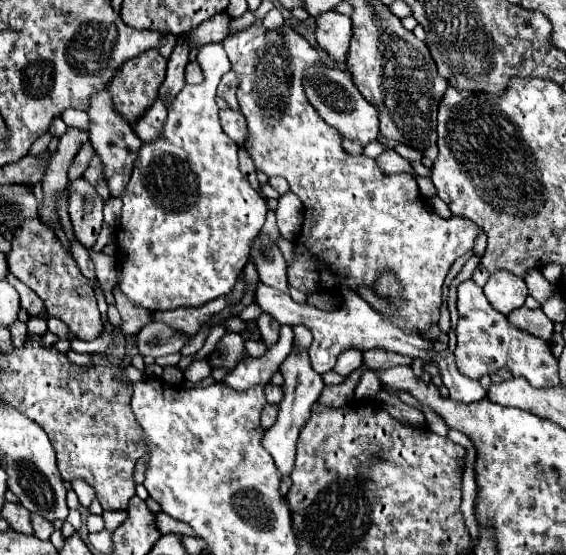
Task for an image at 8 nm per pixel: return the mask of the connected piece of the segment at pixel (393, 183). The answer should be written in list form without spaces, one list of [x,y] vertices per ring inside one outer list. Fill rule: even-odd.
[[[287,23],[273,31],[267,31],[263,25],[251,25],[231,33],[223,41],[223,47],[229,55],[231,69],[237,73],[237,101],[249,125],[249,139],[245,149],[253,157],[257,171],[263,171],[269,177],[285,177],[291,191],[301,199],[305,207],[303,229],[294,243],[294,260],[289,265],[289,285],[301,289],[308,296],[331,288],[336,291],[357,289],[357,285],[367,285],[373,289],[381,271],[393,271],[403,283],[405,301],[401,305],[391,305],[395,315],[385,317],[389,317],[389,321],[395,325],[401,325],[401,329],[409,331],[423,331],[437,323],[445,275],[457,257],[473,249],[479,231],[477,223],[469,221],[467,217],[439,217],[429,207],[425,207],[417,181],[411,173],[385,173],[375,159],[353,157],[343,149],[343,135],[317,115],[315,107],[307,101],[303,91],[305,71],[321,61],[321,57],[309,45],[309,41],[293,31]],[[320,267],[343,278],[340,278],[339,283],[338,278],[319,278]]]

